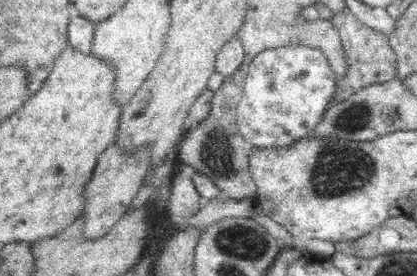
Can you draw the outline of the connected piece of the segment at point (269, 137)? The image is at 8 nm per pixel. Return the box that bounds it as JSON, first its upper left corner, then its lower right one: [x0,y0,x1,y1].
[236,43,337,148]

